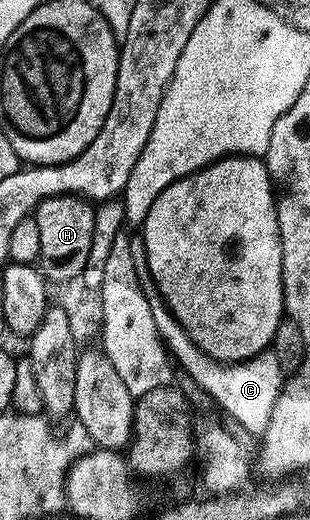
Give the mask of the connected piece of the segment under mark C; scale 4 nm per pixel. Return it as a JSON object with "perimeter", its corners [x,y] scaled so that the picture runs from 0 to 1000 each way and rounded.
{"perimeter":[[[452,458],[419,460],[419,490],[432,494],[432,521],[445,527],[445,542],[465,554],[471,573],[484,581],[484,604],[497,604],[497,627],[510,627],[510,642],[529,658],[529,667],[548,679],[552,690],[594,706],[594,715],[765,815],[790,823],[816,842],[848,838],[858,812],[871,804],[871,788],[910,744],[910,710],[897,688],[874,673],[835,677],[803,692],[771,692],[765,700],[716,700],[648,675],[619,652],[587,635],[552,598],[529,587],[490,542],[490,529],[471,496],[465,463]]]}

